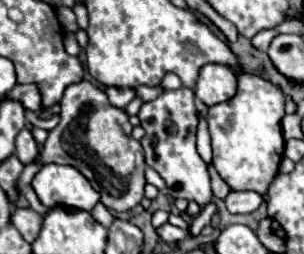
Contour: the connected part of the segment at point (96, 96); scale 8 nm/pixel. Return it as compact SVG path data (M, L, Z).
M89 81L73 83L65 89L61 99L61 121L49 131L47 141L35 163L25 165L21 177L17 179L17 189L31 183L35 173L49 163L61 163L77 167L101 195L101 203L113 211L129 211L143 199L145 189L145 155L141 143L131 137L131 123L123 109L109 105L103 89Z

